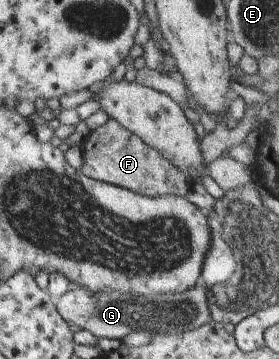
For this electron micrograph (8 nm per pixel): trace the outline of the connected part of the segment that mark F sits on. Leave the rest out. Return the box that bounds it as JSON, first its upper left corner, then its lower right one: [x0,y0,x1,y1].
[79,118,190,197]

